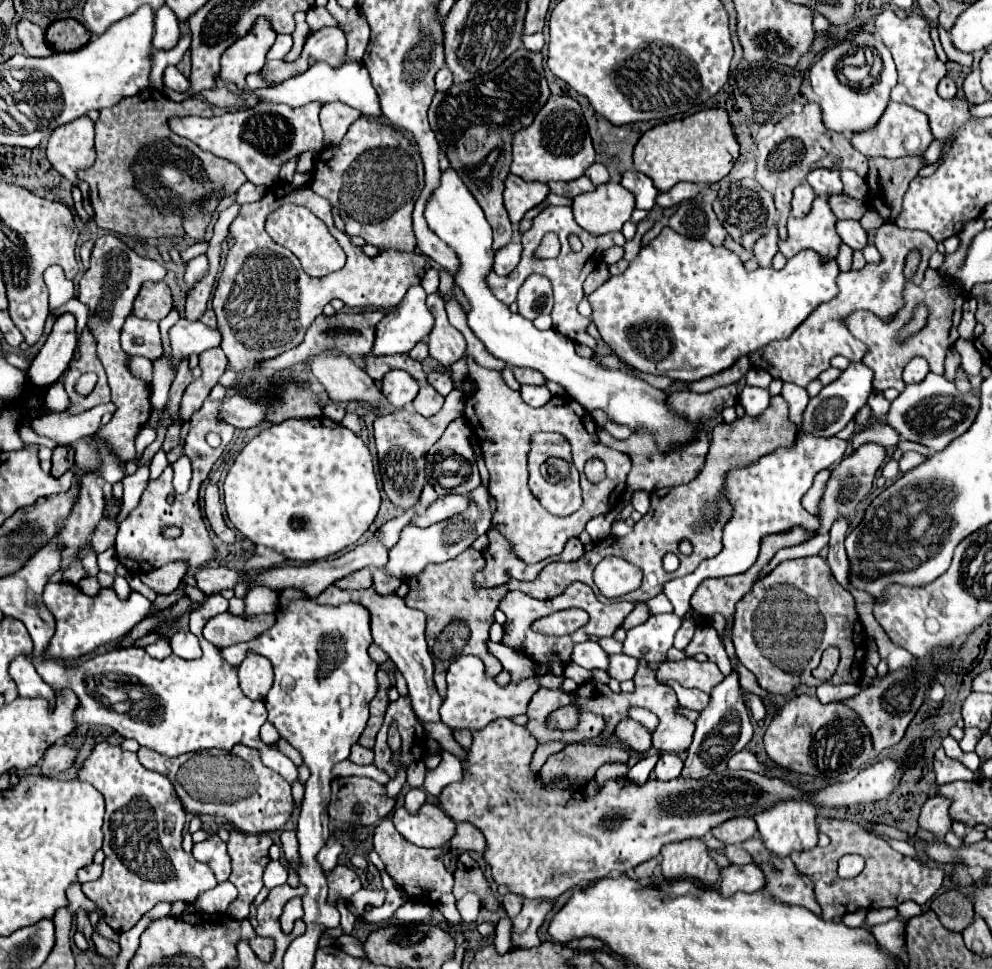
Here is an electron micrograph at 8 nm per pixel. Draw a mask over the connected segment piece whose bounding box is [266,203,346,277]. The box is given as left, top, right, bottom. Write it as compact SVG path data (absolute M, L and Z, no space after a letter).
M292 203L282 205L280 209L276 209L268 217L266 231L278 245L290 249L300 259L306 273L312 277L324 277L332 271L342 269L346 263L345 253L342 251L342 247L338 245L338 241L328 233L328 227L314 213L310 213L306 207L298 207Z

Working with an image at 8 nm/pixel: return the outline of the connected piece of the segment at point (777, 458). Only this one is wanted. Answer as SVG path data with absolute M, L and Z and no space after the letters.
M784 383L782 397L788 403L788 417L796 425L796 439L790 447L778 447L772 453L762 455L752 465L734 467L726 473L722 489L720 489L720 497L724 497L732 505L734 511L722 529L722 545L724 545L722 551L716 557L702 561L696 567L696 571L692 571L690 575L672 579L670 583L664 585L666 597L674 605L680 603L680 617L684 617L688 613L690 597L696 591L696 587L700 585L700 581L704 581L708 577L728 577L728 575L738 575L738 573L748 571L758 557L760 539L764 535L780 533L794 525L802 525L808 531L814 531L820 525L818 519L800 505L800 499L802 499L802 493L806 493L806 489L810 489L812 477L820 469L828 469L844 457L846 441L836 439L836 437L814 437L812 433L802 429L802 413L810 401L804 387Z

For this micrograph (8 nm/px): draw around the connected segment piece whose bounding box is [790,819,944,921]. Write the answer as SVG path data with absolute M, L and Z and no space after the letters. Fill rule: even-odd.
M824 819L820 823L820 831L830 837L828 847L816 847L804 853L792 853L792 861L800 873L812 879L816 901L822 907L822 917L832 921L840 919L846 913L852 913L860 907L880 909L880 907L898 907L904 901L916 901L918 905L928 903L942 885L944 873L940 869L930 869L926 865L916 863L912 857L906 857L894 851L884 839L866 833L858 823L842 821L842 819ZM846 853L858 853L864 857L866 867L854 879L842 879L836 873L838 857Z

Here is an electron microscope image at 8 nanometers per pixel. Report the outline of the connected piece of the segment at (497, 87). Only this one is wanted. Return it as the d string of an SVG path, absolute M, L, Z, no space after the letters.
M520 47L500 67L472 81L452 85L446 93L436 93L430 105L430 125L436 133L440 149L446 153L450 167L458 171L464 185L476 197L494 229L494 251L514 239L512 223L506 215L502 189L504 177L510 173L510 141L516 129L530 125L536 111L548 101L550 89L544 73L540 51Z

